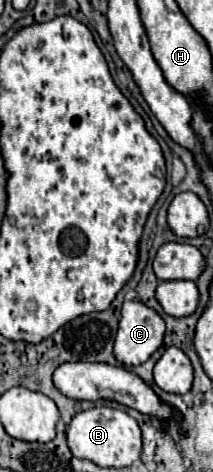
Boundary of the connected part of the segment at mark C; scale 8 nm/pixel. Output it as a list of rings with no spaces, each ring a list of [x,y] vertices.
[[[138,300],[122,304],[122,316],[114,340],[114,356],[122,366],[144,364],[164,338],[164,320]]]

